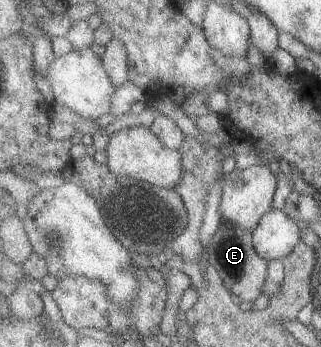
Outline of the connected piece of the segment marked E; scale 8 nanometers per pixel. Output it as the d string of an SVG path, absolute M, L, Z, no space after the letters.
M221 219L218 229L205 248L204 257L206 262L212 264L219 271L225 286L233 296L237 296L239 302L252 302L263 295L262 289L268 277L270 261L260 257L256 251L253 231Z

